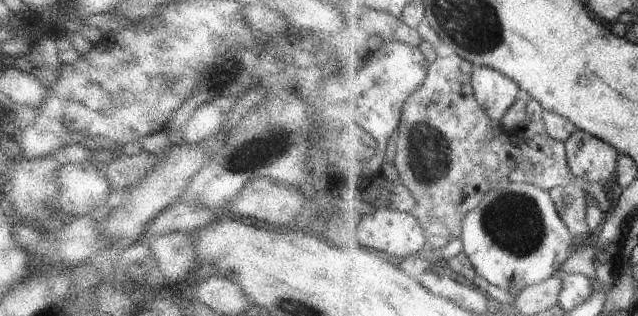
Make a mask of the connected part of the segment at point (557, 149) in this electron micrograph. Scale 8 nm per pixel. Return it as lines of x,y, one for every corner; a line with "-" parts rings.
529,97
527,117
524,123
514,131
517,137
517,145
523,149
524,162
516,167
515,171
509,176
510,182
529,183
552,190
557,186
566,186
570,183
578,182
576,175
571,171
568,164
567,149
564,141
553,139
544,125
544,117
541,112
542,103

